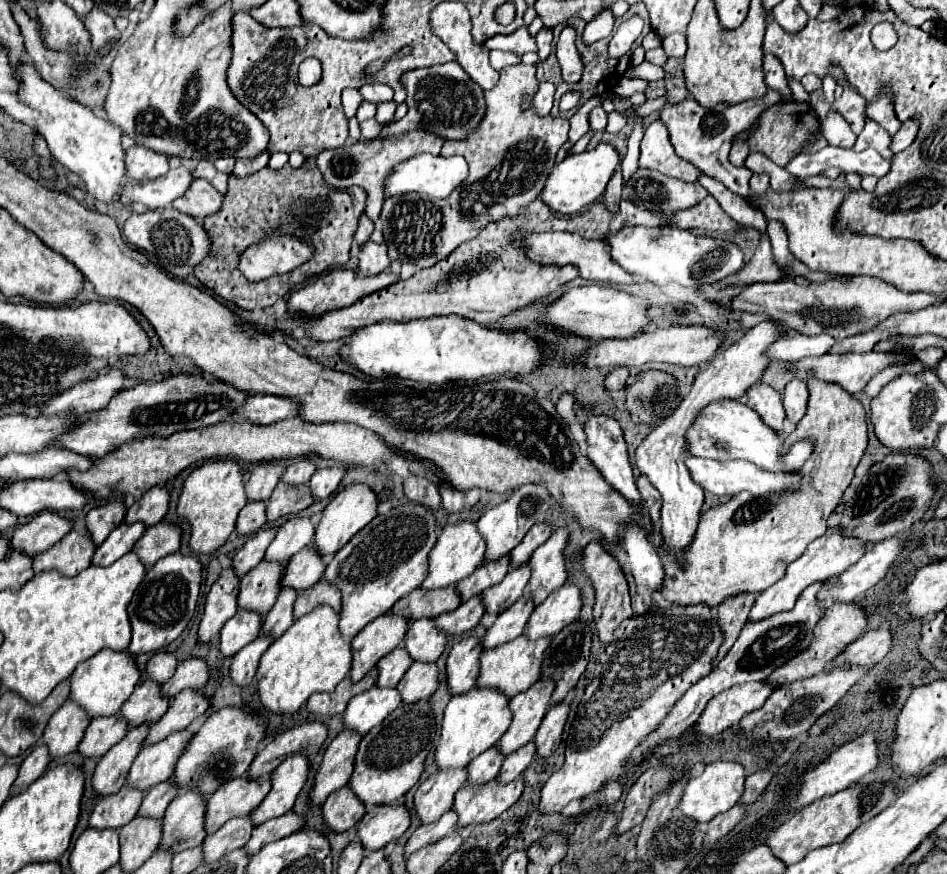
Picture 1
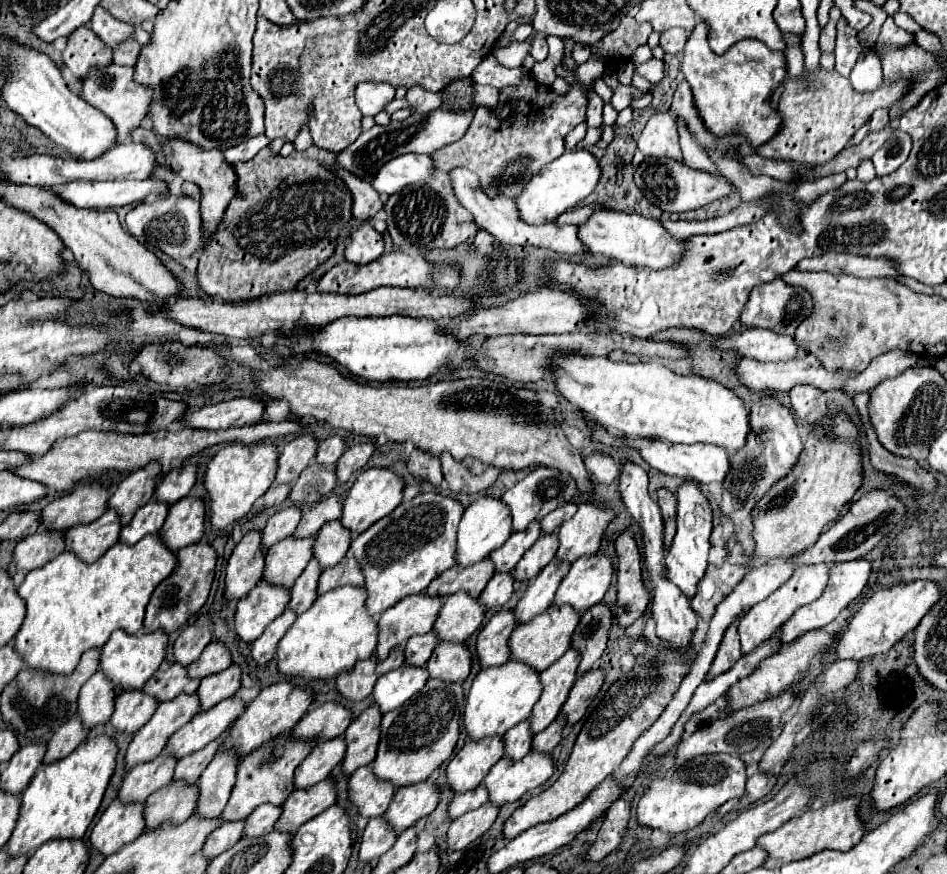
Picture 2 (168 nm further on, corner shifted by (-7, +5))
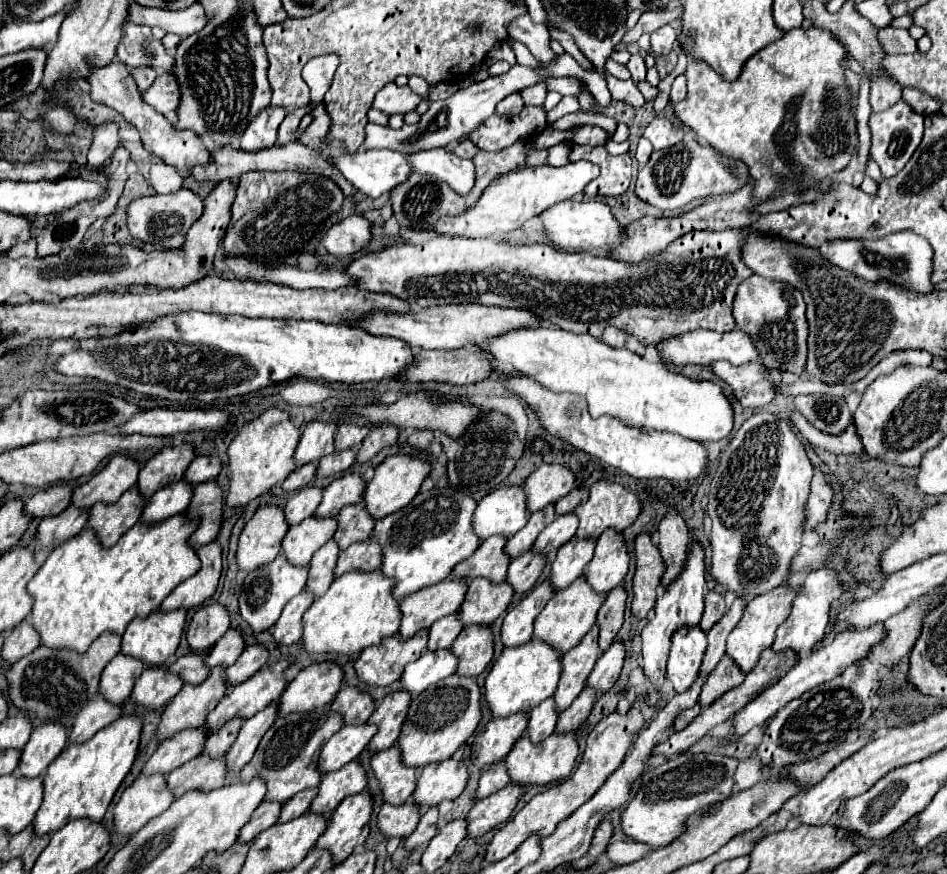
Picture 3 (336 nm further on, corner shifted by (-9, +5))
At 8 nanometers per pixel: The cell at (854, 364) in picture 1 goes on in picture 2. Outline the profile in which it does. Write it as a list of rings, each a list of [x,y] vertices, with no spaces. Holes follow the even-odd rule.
[[[805,355],[803,359],[793,359],[793,361],[777,361],[777,363],[761,363],[761,361],[753,361],[753,359],[741,359],[739,363],[735,363],[735,373],[741,381],[743,387],[747,387],[751,393],[781,393],[781,391],[789,391],[791,387],[803,383],[803,385],[813,385],[821,391],[833,391],[839,389],[853,373],[847,371],[837,371],[837,373],[829,373],[825,369],[821,369],[823,365],[813,357],[813,355]]]

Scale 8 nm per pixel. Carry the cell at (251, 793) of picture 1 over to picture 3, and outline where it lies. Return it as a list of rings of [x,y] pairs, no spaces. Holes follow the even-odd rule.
[[[321,707],[309,713],[293,713],[283,719],[277,719],[261,739],[253,759],[239,773],[241,781],[249,783],[255,777],[263,779],[267,783],[265,801],[281,801],[281,803],[291,799],[295,793],[303,789],[317,787],[321,781],[321,773],[317,771],[319,749],[333,733],[337,733],[343,727],[341,717],[335,713],[327,713],[327,709],[329,707]]]

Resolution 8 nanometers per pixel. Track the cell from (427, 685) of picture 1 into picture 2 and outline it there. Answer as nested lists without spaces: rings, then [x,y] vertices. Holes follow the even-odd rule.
[[[439,643],[425,667],[431,677],[463,683],[471,673],[471,651],[465,643]]]

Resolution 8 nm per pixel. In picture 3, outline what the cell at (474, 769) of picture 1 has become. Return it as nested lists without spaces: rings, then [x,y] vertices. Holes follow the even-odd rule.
[[[553,697],[543,701],[543,705],[537,705],[529,713],[529,723],[527,723],[527,737],[531,739],[533,745],[539,745],[545,737],[549,737],[555,731],[555,721],[559,713],[555,711]]]

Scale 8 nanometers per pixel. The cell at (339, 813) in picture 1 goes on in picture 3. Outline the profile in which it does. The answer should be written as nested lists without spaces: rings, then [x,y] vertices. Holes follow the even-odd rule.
[[[395,745],[375,753],[371,757],[371,769],[379,781],[385,803],[403,805],[411,797],[419,771],[399,765],[399,749],[395,749]]]

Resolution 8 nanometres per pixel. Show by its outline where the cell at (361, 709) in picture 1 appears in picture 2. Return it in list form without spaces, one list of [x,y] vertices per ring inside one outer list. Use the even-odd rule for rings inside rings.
[[[403,665],[377,679],[373,689],[373,701],[381,707],[381,713],[389,713],[401,707],[415,693],[419,693],[427,679],[429,673],[425,667]]]

